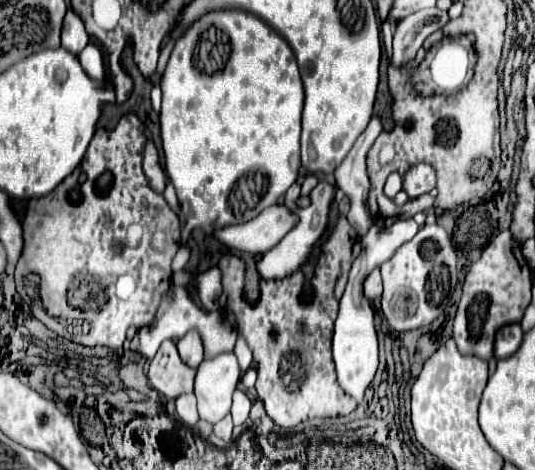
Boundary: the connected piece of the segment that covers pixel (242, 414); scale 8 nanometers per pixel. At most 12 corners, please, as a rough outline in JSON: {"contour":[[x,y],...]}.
{"contour":[[238,388],[234,392],[232,418],[242,426],[250,414],[250,398]]}

